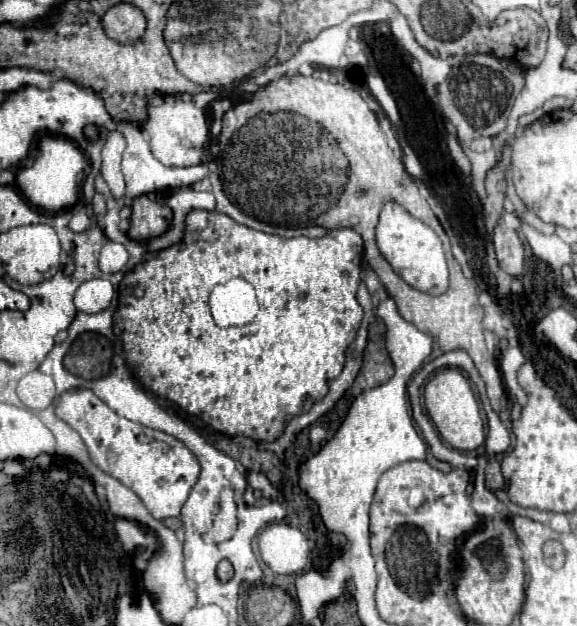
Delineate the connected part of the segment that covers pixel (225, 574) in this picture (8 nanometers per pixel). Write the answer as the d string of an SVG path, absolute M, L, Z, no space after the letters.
M222 560L222 562L218 564L218 568L216 568L216 576L218 576L220 582L228 582L228 580L234 576L232 564L230 564L228 560Z

